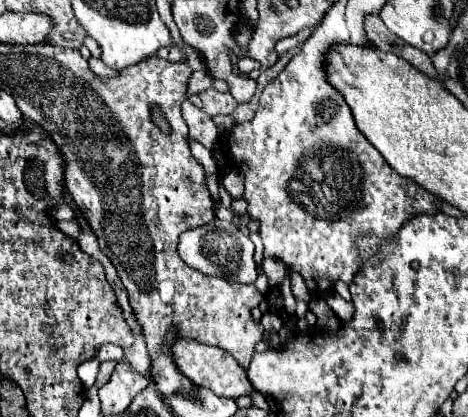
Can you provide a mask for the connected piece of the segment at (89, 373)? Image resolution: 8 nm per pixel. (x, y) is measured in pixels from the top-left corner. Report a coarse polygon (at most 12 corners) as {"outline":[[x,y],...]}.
{"outline":[[94,357],[78,367],[84,389],[94,385],[100,361]]}

